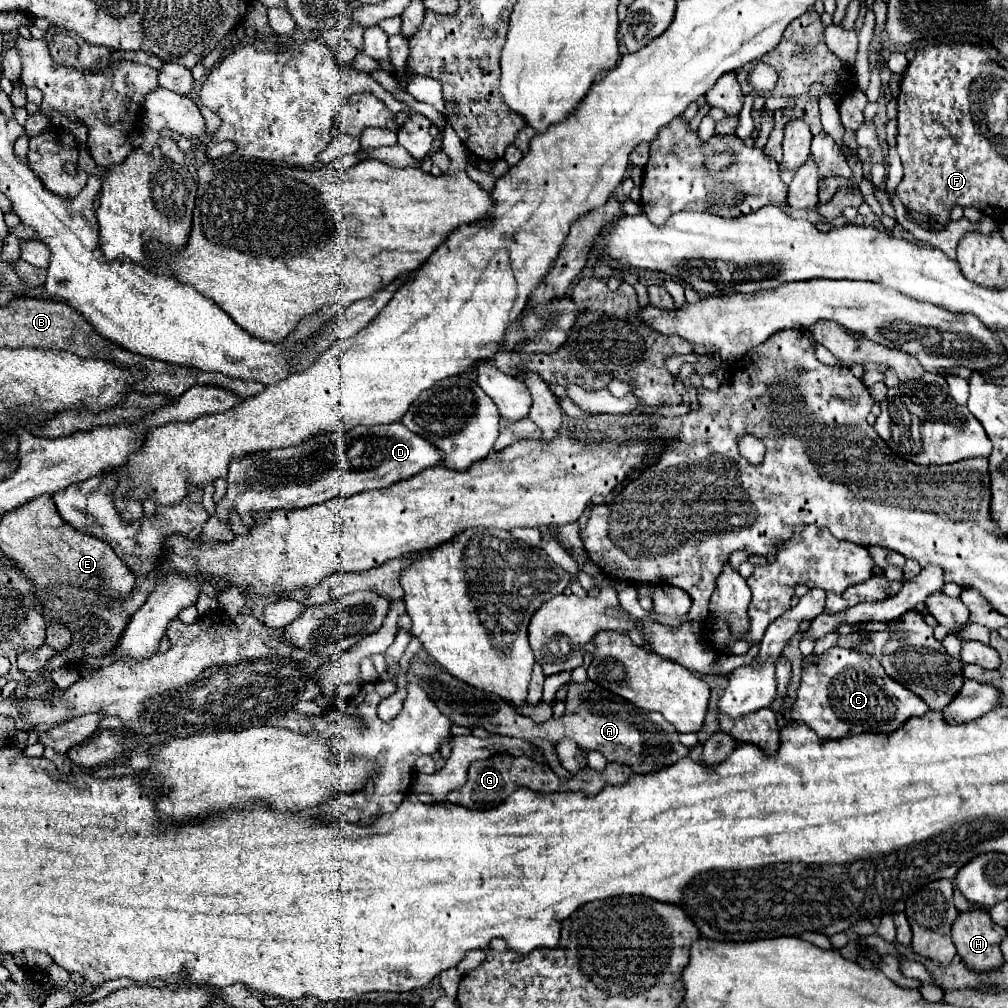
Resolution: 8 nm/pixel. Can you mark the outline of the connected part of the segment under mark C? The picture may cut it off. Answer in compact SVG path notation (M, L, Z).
M834 646L834 648L828 648L822 656L816 656L812 664L806 664L802 668L802 680L798 688L798 698L792 708L792 718L800 724L806 724L822 740L840 740L850 734L862 734L862 732L890 734L898 730L906 720L914 716L924 716L928 710L930 708L924 704L924 700L904 690L904 686L896 684L896 680L888 678L884 668L874 656L862 656L854 650Z

